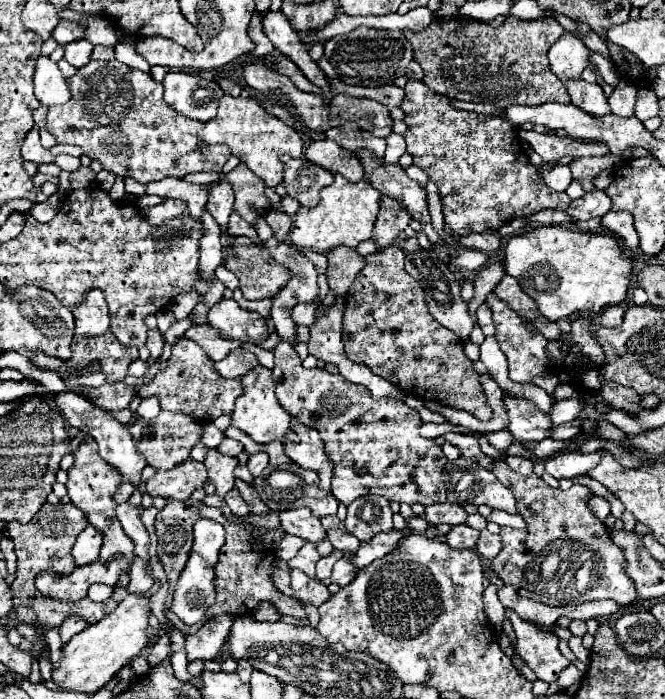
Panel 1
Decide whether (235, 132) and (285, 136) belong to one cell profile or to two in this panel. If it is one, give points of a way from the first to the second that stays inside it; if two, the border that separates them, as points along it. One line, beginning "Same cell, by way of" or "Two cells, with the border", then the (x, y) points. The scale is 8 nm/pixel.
Same cell, by way of (236, 129), (243, 134)

